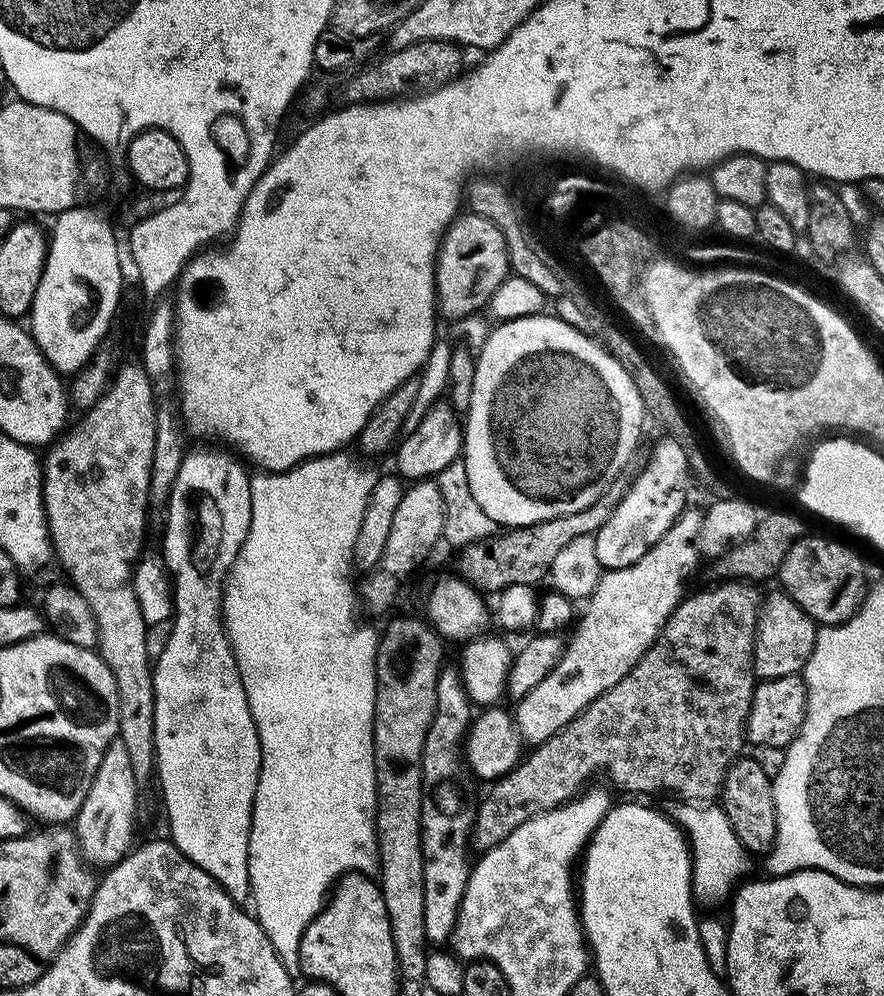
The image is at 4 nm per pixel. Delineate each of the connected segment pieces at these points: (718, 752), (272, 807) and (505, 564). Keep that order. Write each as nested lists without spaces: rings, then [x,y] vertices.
[[[730,580],[717,583],[717,585],[717,588],[708,588],[705,592],[694,593],[693,596],[692,593],[685,595],[684,599],[680,601],[680,605],[672,611],[670,618],[664,623],[664,629],[660,631],[658,638],[650,646],[650,650],[634,666],[634,670],[630,670],[630,674],[626,674],[626,678],[622,678],[622,682],[610,686],[610,690],[606,690],[598,698],[594,698],[594,702],[590,702],[590,706],[586,706],[584,711],[577,714],[570,723],[562,726],[562,730],[558,730],[558,734],[554,734],[546,742],[535,745],[529,751],[532,752],[529,756],[527,753],[512,771],[500,777],[489,787],[492,789],[485,794],[484,801],[481,804],[479,801],[475,805],[476,817],[472,823],[470,837],[470,848],[473,853],[488,852],[503,842],[507,836],[514,834],[514,830],[518,830],[518,826],[522,826],[522,822],[534,818],[540,812],[549,812],[558,806],[567,804],[569,800],[580,795],[589,782],[595,781],[592,779],[595,778],[596,772],[605,772],[609,780],[607,783],[613,789],[615,789],[614,787],[621,788],[624,792],[673,792],[677,796],[675,799],[680,802],[712,802],[719,797],[720,787],[726,778],[728,767],[743,753],[740,751],[743,748],[745,751],[746,748],[744,727],[750,712],[752,692],[758,683],[758,677],[752,671],[752,655],[756,641],[756,627],[760,621],[762,592],[756,589],[759,587],[755,583],[747,580]]]
[[[341,450],[338,452],[330,452],[322,456],[313,456],[312,459],[304,461],[303,464],[295,464],[293,468],[287,468],[284,472],[261,471],[259,474],[256,474],[260,476],[253,475],[251,477],[250,506],[252,507],[252,525],[248,531],[246,542],[240,551],[240,557],[236,559],[236,565],[232,568],[229,575],[224,592],[224,611],[222,613],[224,627],[228,633],[228,640],[232,643],[232,649],[236,655],[236,661],[240,666],[240,677],[244,682],[246,698],[248,699],[248,705],[250,706],[250,714],[256,723],[258,738],[260,739],[260,745],[262,746],[262,770],[260,771],[260,777],[258,778],[258,790],[256,791],[254,806],[252,807],[252,829],[250,830],[250,842],[248,843],[248,883],[250,885],[250,904],[251,907],[256,907],[256,909],[254,909],[255,918],[262,926],[266,938],[270,938],[270,946],[274,946],[274,950],[278,954],[282,966],[286,966],[286,970],[293,974],[300,972],[300,943],[302,942],[302,934],[306,930],[306,926],[310,926],[312,919],[324,908],[336,881],[349,872],[372,874],[375,873],[378,868],[378,857],[376,854],[376,755],[374,754],[374,702],[376,701],[376,652],[380,648],[380,636],[370,625],[359,624],[359,622],[356,621],[358,588],[357,586],[355,588],[355,586],[352,585],[355,543],[358,539],[358,532],[362,530],[362,518],[366,512],[371,492],[375,488],[378,472],[375,472],[372,468],[363,468],[354,457],[347,456],[346,453],[347,451]]]
[[[622,474],[607,487],[597,502],[577,514],[563,515],[562,518],[548,519],[530,527],[515,528],[497,535],[489,542],[475,543],[463,549],[459,575],[473,584],[481,593],[500,594],[504,589],[519,584],[539,585],[539,580],[547,577],[554,566],[556,555],[576,537],[595,535],[606,524],[610,515],[618,508],[619,502],[629,492],[633,479]]]

